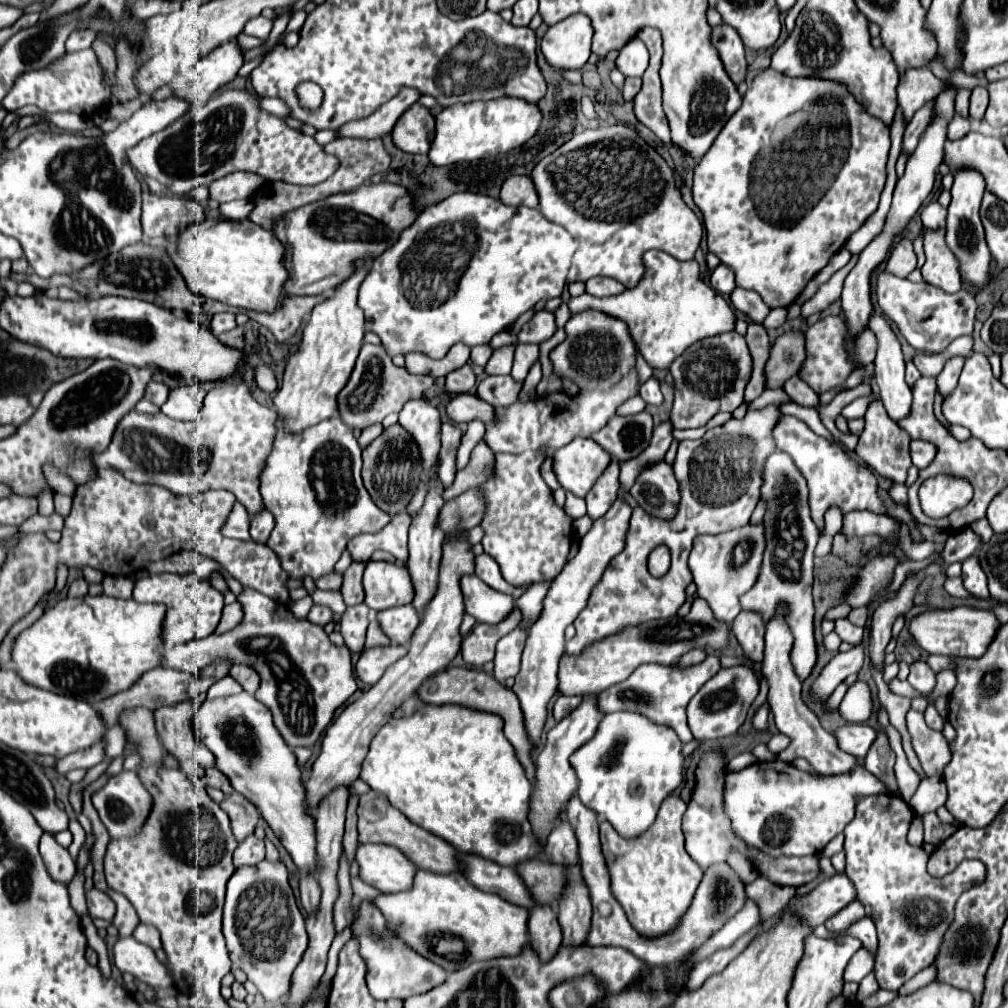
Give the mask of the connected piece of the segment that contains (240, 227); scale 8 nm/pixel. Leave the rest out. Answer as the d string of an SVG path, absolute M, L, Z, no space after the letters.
M219 217L207 221L189 225L189 229L185 229L175 241L173 263L185 277L189 289L195 295L205 295L241 309L259 313L277 311L285 299L283 285L289 279L285 245L281 245L273 233L261 229L261 225L255 225L249 219L229 221Z

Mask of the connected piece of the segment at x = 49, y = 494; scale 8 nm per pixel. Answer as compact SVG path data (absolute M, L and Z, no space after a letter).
M43 489L37 495L39 501L39 515L51 515L53 513L53 491L51 489Z

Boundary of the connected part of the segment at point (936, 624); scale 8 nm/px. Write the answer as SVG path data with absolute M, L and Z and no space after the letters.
M955 607L955 609L931 609L917 617L913 617L907 625L911 639L925 649L927 653L939 655L959 655L959 657L981 657L985 653L989 641L993 641L993 633L999 629L997 619L991 611L971 609L971 607Z

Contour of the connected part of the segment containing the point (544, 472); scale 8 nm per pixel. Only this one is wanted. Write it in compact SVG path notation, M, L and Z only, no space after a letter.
M551 457L545 459L545 463L541 466L541 475L543 479L545 479L545 483L551 485L553 491L561 489L561 483L559 483L559 479L555 477L555 471L553 471L553 461L551 461Z

